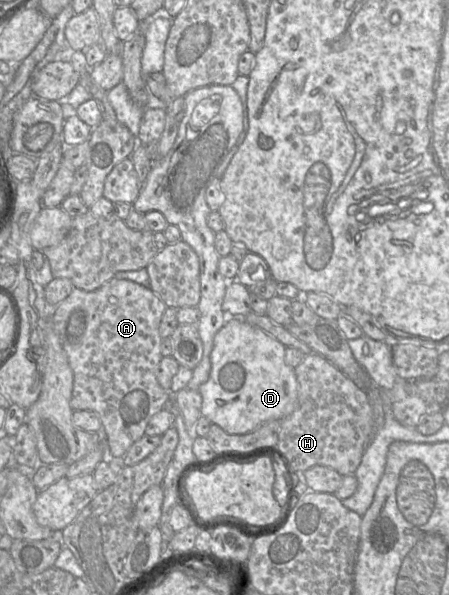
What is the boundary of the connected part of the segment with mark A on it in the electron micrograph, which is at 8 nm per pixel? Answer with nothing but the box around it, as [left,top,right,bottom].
[52,277,170,458]

